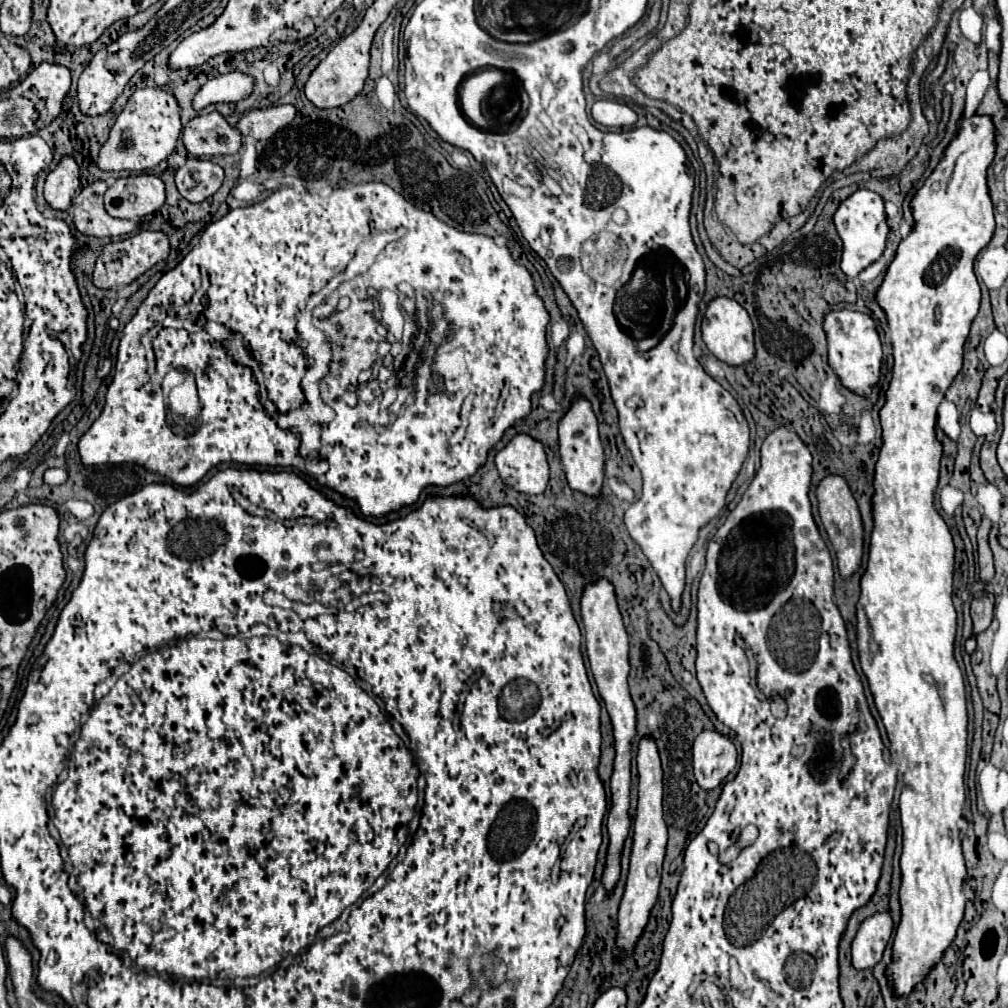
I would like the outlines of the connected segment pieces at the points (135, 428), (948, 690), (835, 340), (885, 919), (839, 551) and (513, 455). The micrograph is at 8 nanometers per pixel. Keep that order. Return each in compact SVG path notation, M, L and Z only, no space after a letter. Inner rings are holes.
M137 317L125 327L125 333L119 343L119 357L115 363L115 375L107 389L107 401L99 415L99 419L91 425L91 429L79 441L79 453L83 463L87 465L103 465L103 463L137 463L145 465L151 471L157 471L171 479L177 485L189 487L199 483L211 467L217 463L243 463L243 465L297 465L305 463L299 455L301 437L291 431L281 431L277 421L267 415L261 399L259 399L259 385L249 367L237 363L225 349L223 343L215 343L213 337L205 331L189 333L185 329L169 329L163 327L157 337L153 339L155 351L155 369L147 369L147 357L143 345L139 345L139 337L145 333L137 323ZM177 367L185 367L197 379L199 399L201 399L201 427L189 437L177 437L165 423L165 403L161 384L167 372Z
M971 115L971 117L961 117L957 123L957 133L955 137L949 141L949 145L943 151L941 161L937 163L937 167L931 171L931 175L925 179L923 187L915 191L909 207L911 207L911 215L913 215L913 231L901 239L895 259L891 261L885 279L881 283L881 287L877 289L875 301L879 303L879 307L885 311L887 315L887 327L891 333L891 345L893 345L893 377L889 381L889 389L885 391L885 405L879 411L879 419L881 419L881 429L883 429L883 445L879 449L879 459L875 463L875 477L873 477L873 533L871 533L871 543L869 543L869 559L867 559L867 569L861 575L861 595L857 601L857 643L859 643L859 661L861 661L861 669L867 675L869 681L869 689L873 693L875 699L875 707L883 719L883 725L887 729L887 737L897 753L897 765L899 771L903 773L903 789L899 795L899 811L901 811L901 827L903 827L903 853L901 853L901 891L899 891L899 901L901 901L901 923L895 931L895 941L893 941L893 955L889 961L889 983L893 983L893 995L909 995L909 991L915 991L915 987L919 983L923 983L927 979L927 975L931 973L931 969L943 959L945 951L951 947L951 943L955 941L957 929L963 921L963 911L965 911L965 861L963 861L963 853L961 853L961 841L959 841L959 827L957 821L963 817L963 803L965 803L965 785L963 785L963 775L965 775L965 761L967 761L967 703L965 703L965 681L961 675L961 669L953 657L953 645L955 645L955 607L951 601L953 595L953 539L949 533L947 523L943 521L943 517L937 513L935 505L933 505L933 493L937 489L937 479L939 479L939 461L943 455L943 445L935 435L937 429L937 407L945 395L945 391L949 389L949 385L953 383L953 379L957 377L957 373L961 371L961 363L963 363L963 345L965 339L969 335L969 327L979 311L979 301L981 301L981 291L979 291L979 283L977 277L973 273L973 261L977 257L977 253L987 247L987 243L993 237L995 231L995 219L993 219L993 201L989 195L989 185L987 185L987 169L993 163L995 157L995 139L997 139L997 127L993 123L991 115ZM935 305L941 307L941 319L939 323L935 323L935 315L933 309Z
M831 311L825 319L825 333L829 341L829 363L841 383L859 395L869 395L873 385L879 381L879 367L883 357L881 339L875 331L875 321L857 311Z
M889 911L875 913L867 917L851 943L851 961L857 969L871 969L883 955L885 945L891 939L893 931L893 919Z
M827 475L825 479L821 479L821 483L817 485L817 503L819 503L819 515L823 521L823 527L827 531L827 537L835 549L837 555L837 565L843 577L851 577L863 557L863 523L861 523L861 515L857 509L857 503L851 495L851 489L847 485L847 481L841 475Z
M517 433L497 455L495 467L505 485L519 493L539 495L549 481L549 465L543 443L531 435Z

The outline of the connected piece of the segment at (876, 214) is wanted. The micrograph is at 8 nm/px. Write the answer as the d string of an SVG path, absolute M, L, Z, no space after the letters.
M867 189L855 191L851 197L843 199L833 215L833 223L837 235L843 241L843 255L841 255L841 271L847 277L857 277L867 265L877 261L885 249L889 225L885 223L885 207L883 199Z

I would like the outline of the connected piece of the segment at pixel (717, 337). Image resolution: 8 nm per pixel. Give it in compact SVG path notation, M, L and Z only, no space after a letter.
M715 297L709 301L707 311L703 315L701 323L701 335L707 345L707 349L721 361L729 365L743 365L753 359L755 347L753 347L753 325L747 315L747 311L729 297Z

